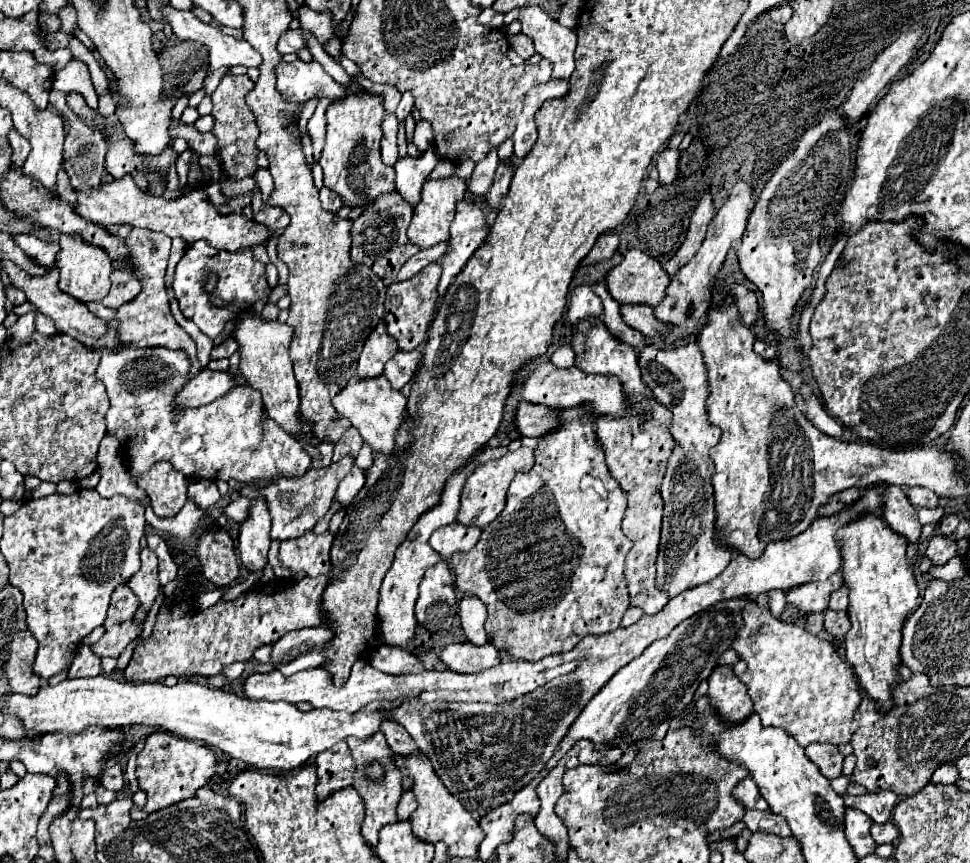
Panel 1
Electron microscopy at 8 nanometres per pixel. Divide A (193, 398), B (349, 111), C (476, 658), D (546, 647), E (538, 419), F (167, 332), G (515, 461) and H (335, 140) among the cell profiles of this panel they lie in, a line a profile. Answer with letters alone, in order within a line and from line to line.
A
B H
C
D
E
F
G

